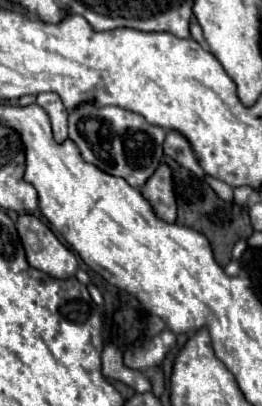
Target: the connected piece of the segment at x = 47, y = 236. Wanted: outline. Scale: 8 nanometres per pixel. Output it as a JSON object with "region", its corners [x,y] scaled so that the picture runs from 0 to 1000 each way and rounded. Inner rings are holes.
{"region":[[[88,525],[65,539],[65,569],[111,653],[225,687],[263,687],[294,667],[294,638],[202,569],[134,530]]]}

